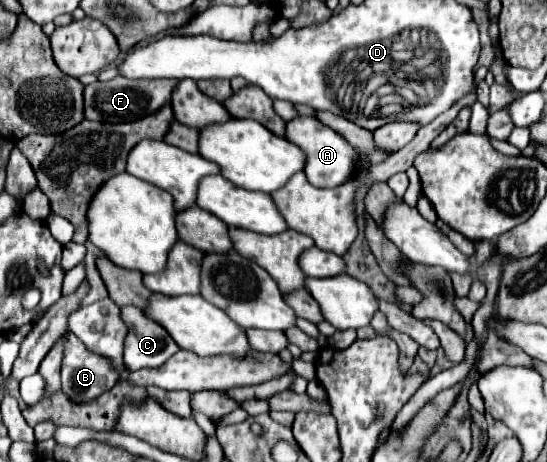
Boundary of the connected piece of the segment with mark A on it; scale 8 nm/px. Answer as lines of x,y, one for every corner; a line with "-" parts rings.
311,116
293,118
291,122
285,124
285,138
295,146
299,146
301,150
305,150
307,160
305,160
303,172
313,186
333,188
333,186
341,186
353,176
355,164
357,164
357,152
353,150
353,146
349,146
349,142
345,142
345,138
335,134
335,130
317,122
317,118
311,118

